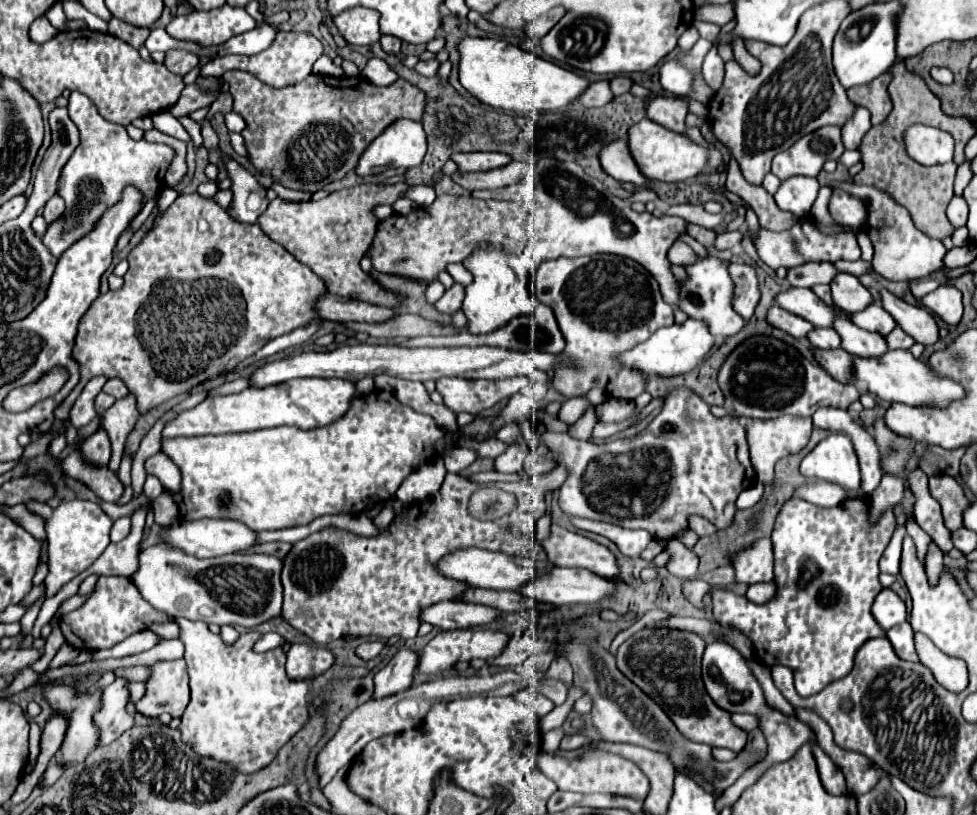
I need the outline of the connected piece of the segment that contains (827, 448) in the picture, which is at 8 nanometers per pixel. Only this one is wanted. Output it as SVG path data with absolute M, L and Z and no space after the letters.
M830 434L800 464L800 472L812 480L826 480L842 488L860 488L858 456L848 434Z

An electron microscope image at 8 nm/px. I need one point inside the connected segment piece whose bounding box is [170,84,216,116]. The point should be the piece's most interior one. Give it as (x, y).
(191, 99)

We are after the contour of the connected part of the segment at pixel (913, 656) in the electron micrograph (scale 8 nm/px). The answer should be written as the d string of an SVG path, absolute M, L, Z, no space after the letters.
M908 622L894 626L892 630L886 632L886 636L892 642L892 646L900 658L910 660L910 662L918 662L918 654L916 654L916 646L914 646L914 632Z

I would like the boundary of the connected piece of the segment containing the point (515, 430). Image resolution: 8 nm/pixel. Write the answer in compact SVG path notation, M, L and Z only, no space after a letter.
M510 422L510 424L502 426L496 436L498 436L502 442L506 442L506 444L514 444L514 442L518 440L518 436L520 436L520 428L518 428L518 424Z

